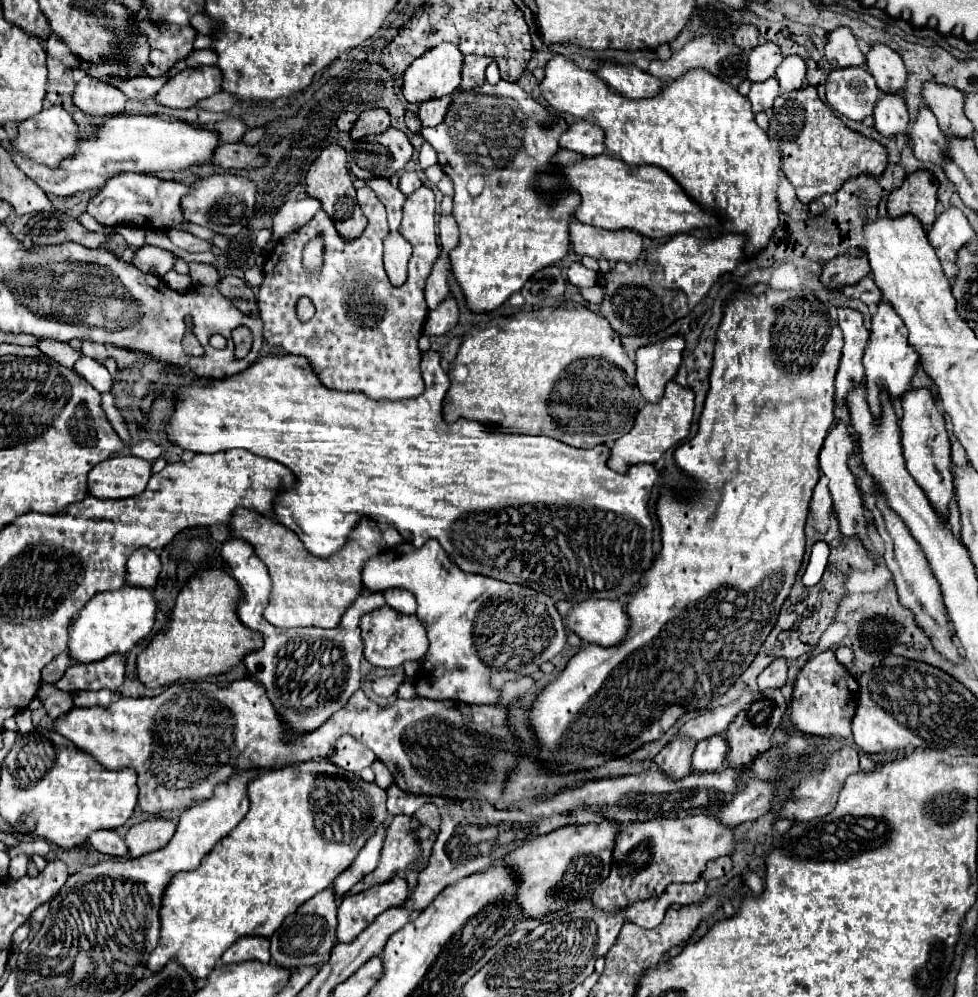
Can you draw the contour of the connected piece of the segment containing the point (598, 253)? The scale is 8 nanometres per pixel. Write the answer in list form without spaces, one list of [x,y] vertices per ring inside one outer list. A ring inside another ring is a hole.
[[[572,219],[570,243],[576,255],[634,263],[642,253],[642,237],[632,231],[606,231]]]

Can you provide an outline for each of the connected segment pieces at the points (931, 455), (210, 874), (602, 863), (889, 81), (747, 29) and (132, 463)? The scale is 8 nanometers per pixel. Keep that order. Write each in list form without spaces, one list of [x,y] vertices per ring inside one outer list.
[[[928,389],[908,391],[902,397],[902,421],[900,421],[900,437],[902,437],[902,453],[906,461],[908,473],[920,485],[920,489],[930,499],[930,505],[938,513],[940,519],[948,519],[950,501],[952,501],[952,473],[950,473],[950,439],[944,423],[944,415],[936,407],[936,399]]]
[[[306,761],[300,763],[300,767],[284,765],[264,771],[248,785],[250,807],[246,817],[214,845],[198,869],[178,873],[166,885],[160,907],[160,941],[146,963],[152,973],[162,971],[168,961],[176,961],[194,981],[206,979],[234,941],[246,935],[272,937],[286,915],[326,889],[336,875],[352,865],[368,837],[374,835],[388,817],[386,791],[374,783],[350,779],[350,773],[348,779],[336,773],[344,771],[328,761]]]
[[[608,819],[600,825],[566,825],[510,851],[502,863],[512,867],[518,875],[518,905],[522,907],[522,917],[544,919],[548,913],[558,913],[576,901],[588,899],[608,877],[618,831],[620,825],[610,823]]]
[[[874,45],[870,53],[866,53],[866,69],[876,79],[880,91],[902,95],[902,91],[906,89],[908,71],[900,55],[890,47]]]
[[[742,25],[736,33],[734,33],[734,45],[750,51],[758,45],[758,29],[754,25]]]
[[[116,455],[88,475],[88,493],[98,499],[126,499],[140,495],[152,475],[152,465],[132,455]]]

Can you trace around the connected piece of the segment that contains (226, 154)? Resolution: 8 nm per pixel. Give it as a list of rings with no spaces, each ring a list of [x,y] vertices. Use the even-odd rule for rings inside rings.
[[[230,143],[230,145],[218,145],[214,149],[214,159],[210,161],[214,165],[220,165],[224,169],[252,169],[262,167],[266,159],[258,153],[256,147],[248,147],[242,143]]]

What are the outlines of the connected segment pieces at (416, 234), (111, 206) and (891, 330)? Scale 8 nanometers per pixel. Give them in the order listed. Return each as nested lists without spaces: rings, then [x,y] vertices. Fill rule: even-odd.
[[[422,185],[410,195],[410,203],[402,207],[398,231],[414,249],[408,261],[408,281],[402,287],[394,287],[388,281],[382,263],[382,241],[390,233],[384,205],[370,187],[358,189],[358,203],[368,217],[368,227],[354,241],[340,239],[330,217],[318,211],[302,229],[274,243],[274,249],[266,255],[264,283],[258,291],[264,339],[292,355],[306,357],[312,371],[328,389],[362,391],[372,399],[418,397],[424,391],[420,373],[422,353],[418,349],[428,313],[424,285],[438,259],[434,193]],[[316,235],[324,239],[324,265],[320,273],[310,273],[302,267],[302,249]],[[300,297],[308,297],[316,307],[314,317],[306,323],[296,315]]]
[[[122,173],[114,179],[108,179],[106,185],[88,201],[88,213],[106,227],[116,227],[122,223],[160,229],[166,231],[170,227],[182,229],[182,209],[180,197],[188,193],[188,187],[176,181],[162,181],[154,175],[140,175],[140,173]]]
[[[882,301],[878,303],[876,313],[872,315],[872,329],[870,329],[870,341],[864,353],[864,369],[866,369],[866,391],[868,391],[868,403],[870,413],[874,417],[882,415],[880,405],[880,393],[886,391],[890,399],[902,397],[910,387],[910,379],[918,367],[918,353],[906,339],[906,325],[898,317],[896,311],[892,311],[890,303]]]

